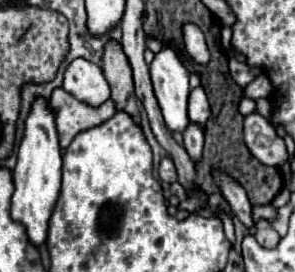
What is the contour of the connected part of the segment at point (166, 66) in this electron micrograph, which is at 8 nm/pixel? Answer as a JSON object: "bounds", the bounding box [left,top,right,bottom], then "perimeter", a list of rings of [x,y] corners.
{"bounds":[150,48,190,132],"perimeter":[[[164,48],[156,54],[156,58],[150,64],[150,76],[166,128],[170,132],[184,132],[190,124],[186,114],[190,74],[178,60],[176,52],[172,52],[172,48]]]}

